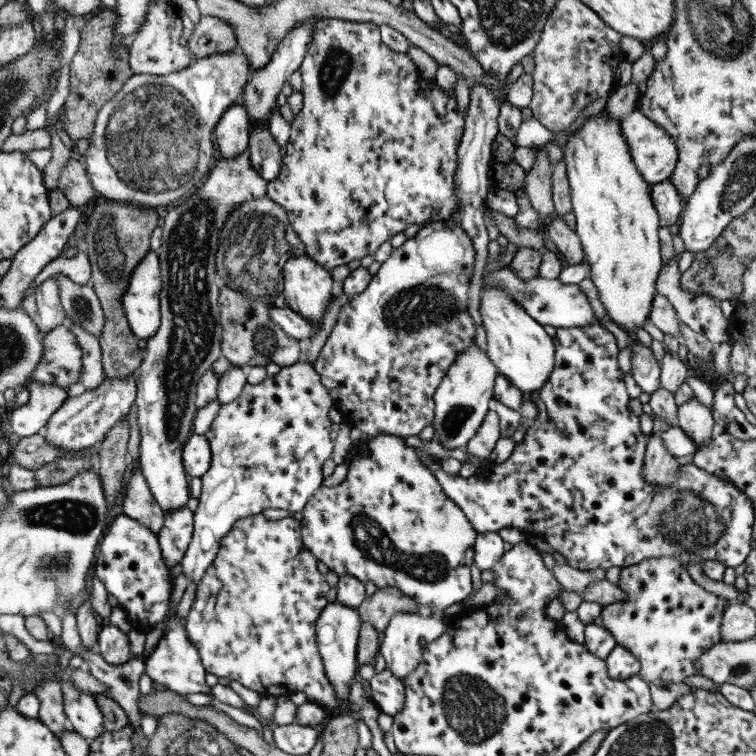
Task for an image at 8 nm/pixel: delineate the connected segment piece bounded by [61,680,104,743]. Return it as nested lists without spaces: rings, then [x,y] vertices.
[[[62,680],[61,692],[64,694],[64,714],[70,728],[91,743],[104,731],[104,716],[96,704],[96,698],[84,694],[66,680]]]

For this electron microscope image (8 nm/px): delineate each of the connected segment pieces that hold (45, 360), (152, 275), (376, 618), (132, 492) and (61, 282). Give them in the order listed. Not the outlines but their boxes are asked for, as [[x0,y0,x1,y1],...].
[[32,324,83,390],[122,249,162,340],[358,588,418,631],[123,469,165,536],[56,273,105,338]]

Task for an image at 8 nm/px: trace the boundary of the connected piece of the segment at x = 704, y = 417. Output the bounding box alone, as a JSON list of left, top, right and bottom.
[677,398,716,447]

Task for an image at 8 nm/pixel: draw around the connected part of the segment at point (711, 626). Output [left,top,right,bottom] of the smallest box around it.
[599,556,728,684]

